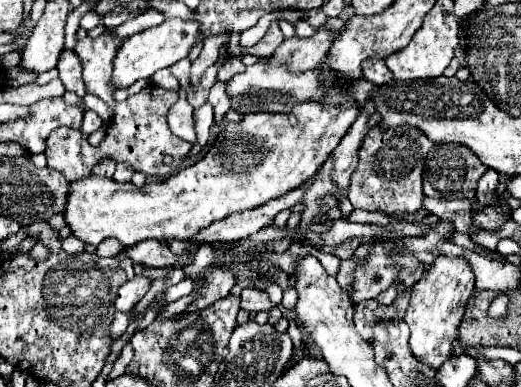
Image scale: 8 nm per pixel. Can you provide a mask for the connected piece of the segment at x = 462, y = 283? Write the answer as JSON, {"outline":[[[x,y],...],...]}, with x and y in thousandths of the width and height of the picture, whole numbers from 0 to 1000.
{"outline":[[[841,659],[814,700],[810,721],[795,736],[791,767],[775,814],[787,845],[787,907],[810,922],[821,943],[841,953],[868,917],[868,881],[879,876],[879,840],[894,804],[894,783],[910,747],[910,705],[891,664]]]}

